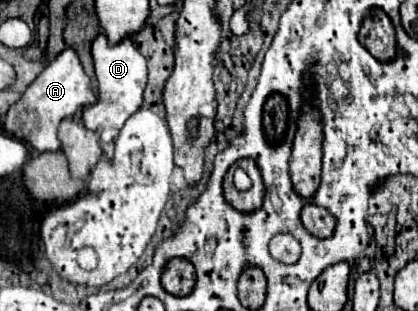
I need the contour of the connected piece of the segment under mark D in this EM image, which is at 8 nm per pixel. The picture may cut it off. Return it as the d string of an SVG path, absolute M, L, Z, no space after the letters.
M99 35L93 41L91 53L93 53L95 73L99 81L99 97L97 97L97 103L83 109L83 123L87 129L101 133L103 155L107 159L113 159L115 139L121 127L143 103L143 91L147 85L147 65L145 65L145 57L137 51L131 39L123 39L117 45L109 45L105 35Z

